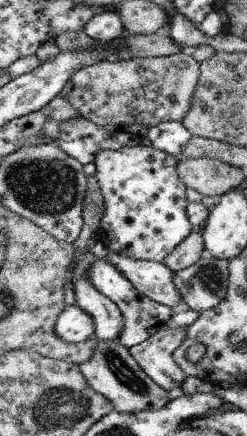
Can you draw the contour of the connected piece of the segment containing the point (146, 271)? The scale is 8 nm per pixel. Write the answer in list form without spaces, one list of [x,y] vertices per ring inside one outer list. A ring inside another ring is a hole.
[[[113,251],[103,259],[107,259],[139,293],[151,301],[167,307],[173,307],[181,301],[179,291],[173,287],[172,271],[162,261],[131,259],[113,254]]]

